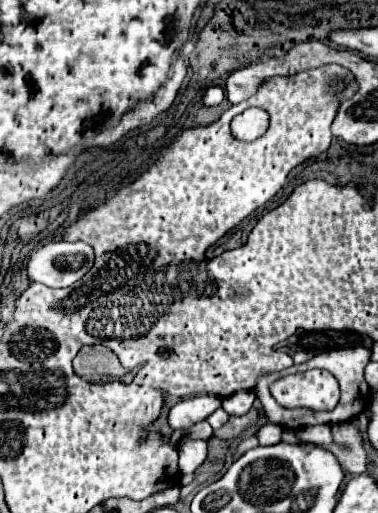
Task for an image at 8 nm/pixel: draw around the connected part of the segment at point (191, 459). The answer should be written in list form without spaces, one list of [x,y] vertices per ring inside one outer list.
[[[187,441],[179,449],[179,469],[181,473],[193,473],[207,457],[207,443],[205,441]]]

